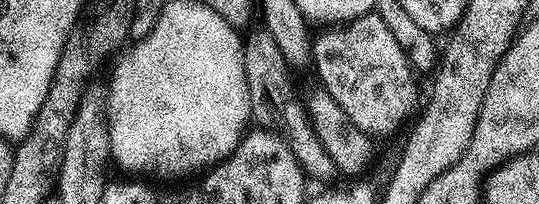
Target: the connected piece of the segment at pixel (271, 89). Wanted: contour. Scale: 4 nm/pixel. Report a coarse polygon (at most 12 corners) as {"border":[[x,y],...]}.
{"border":[[244,34],[249,111],[310,178],[337,168],[315,135],[275,35]]}

